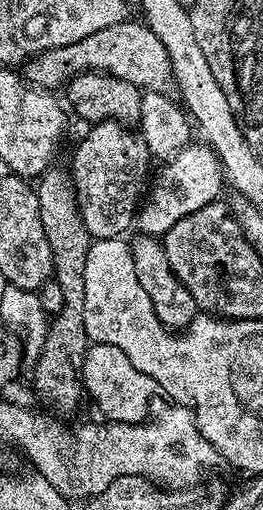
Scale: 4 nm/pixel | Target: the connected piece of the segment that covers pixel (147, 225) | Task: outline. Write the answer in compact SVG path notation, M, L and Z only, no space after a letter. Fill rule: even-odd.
M192 142L176 152L168 163L152 178L137 213L137 227L142 234L163 237L197 209L216 202L221 187L225 185L225 172L220 157L210 144Z

